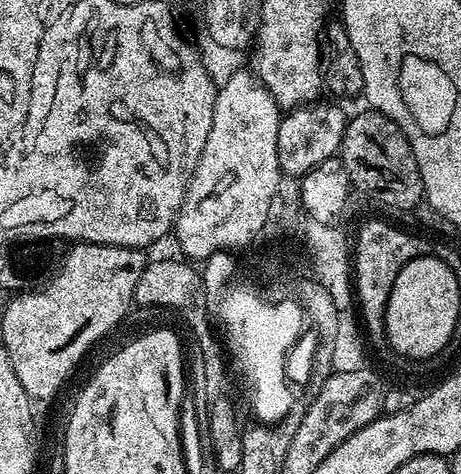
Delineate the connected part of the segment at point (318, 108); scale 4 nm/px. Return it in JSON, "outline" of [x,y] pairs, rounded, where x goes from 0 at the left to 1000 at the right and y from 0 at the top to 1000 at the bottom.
{"outline":[[[701,217],[659,219],[655,228],[629,230],[607,251],[601,274],[601,342],[614,371],[655,376],[670,359],[696,350],[696,342],[720,335],[742,314],[755,238],[744,238],[733,228],[733,217]]]}

